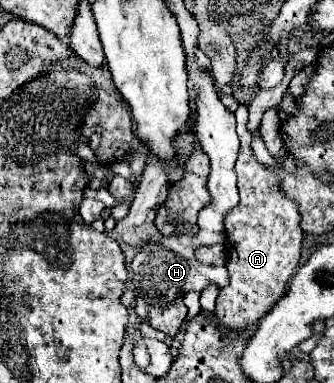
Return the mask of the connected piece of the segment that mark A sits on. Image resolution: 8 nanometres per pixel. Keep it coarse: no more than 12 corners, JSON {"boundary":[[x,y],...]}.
{"boundary":[[240,105],[240,203],[226,215],[228,331],[256,325],[300,261],[298,203],[252,153]]}

